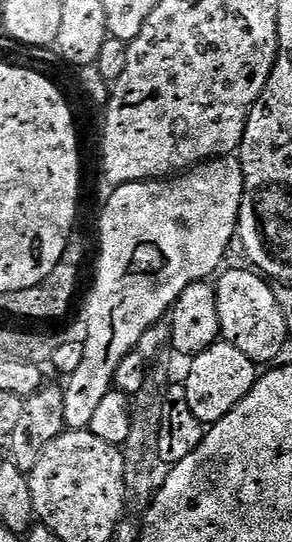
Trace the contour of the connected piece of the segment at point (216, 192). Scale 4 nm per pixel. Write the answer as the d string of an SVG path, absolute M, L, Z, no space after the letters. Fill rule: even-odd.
M231 154L227 157L217 157L213 160L205 161L184 173L164 178L160 181L138 181L136 183L117 185L111 192L113 193L109 196L100 216L100 252L98 254L94 286L86 304L86 336L84 335L83 339L85 346L84 356L81 358L79 369L67 377L66 384L68 386L65 385L63 389L65 394L64 420L69 431L85 431L89 429L97 404L101 403L101 399L113 387L115 370L123 358L129 356L130 353L139 347L138 342L143 336L145 338L149 328L159 323L169 313L170 308L173 307L175 301L178 300L180 294L188 286L205 281L210 278L210 275L213 277L217 273L216 268L221 264L222 258L231 240L233 242L237 231L240 198L243 197L243 168L240 166L238 158Z

